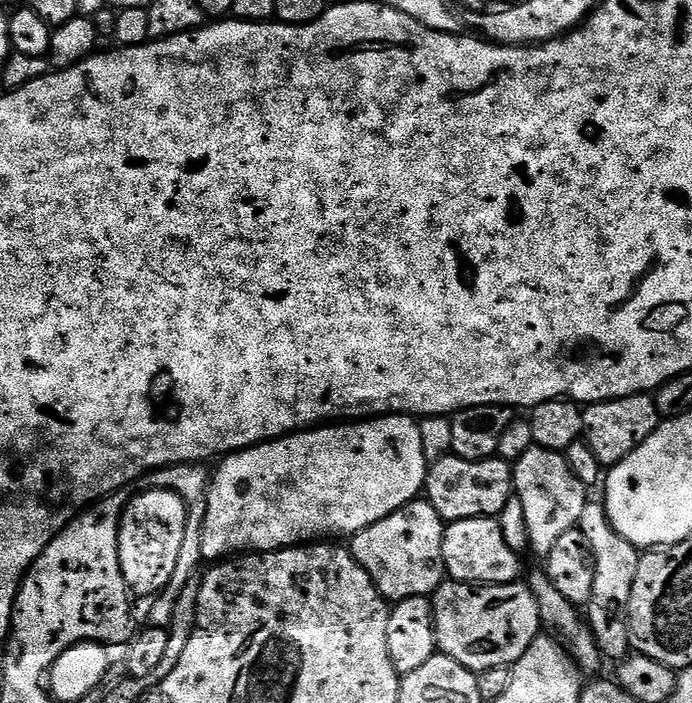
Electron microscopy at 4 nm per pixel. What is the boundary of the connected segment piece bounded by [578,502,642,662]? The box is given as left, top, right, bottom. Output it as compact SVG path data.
M589 502L582 510L578 527L582 534L586 534L586 542L590 542L590 550L594 550L596 563L594 590L586 606L586 619L601 653L607 659L609 656L613 662L619 662L629 655L632 648L628 629L628 607L630 590L634 590L634 577L638 575L638 562L642 552L630 542L626 542L626 538L622 538L622 534L618 534L618 530L612 528L603 503Z

